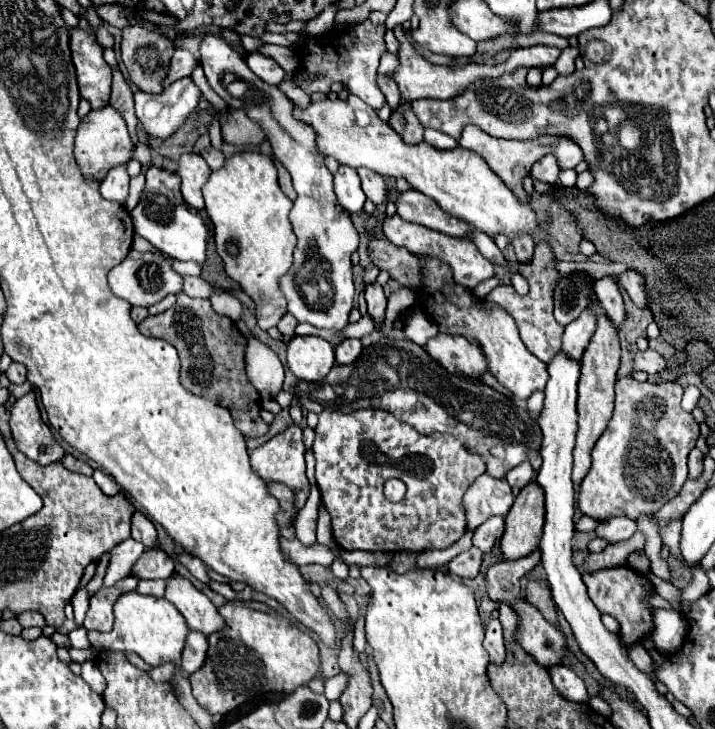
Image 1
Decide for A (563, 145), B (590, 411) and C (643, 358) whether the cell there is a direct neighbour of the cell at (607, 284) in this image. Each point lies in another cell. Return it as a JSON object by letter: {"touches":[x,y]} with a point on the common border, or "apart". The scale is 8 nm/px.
{"A":"apart","B":{"touches":[609,319]},"C":"apart"}

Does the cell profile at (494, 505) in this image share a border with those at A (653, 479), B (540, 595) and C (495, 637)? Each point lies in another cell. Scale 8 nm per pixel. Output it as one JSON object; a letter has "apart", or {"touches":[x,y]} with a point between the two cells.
{"A":"apart","B":"apart","C":"apart"}

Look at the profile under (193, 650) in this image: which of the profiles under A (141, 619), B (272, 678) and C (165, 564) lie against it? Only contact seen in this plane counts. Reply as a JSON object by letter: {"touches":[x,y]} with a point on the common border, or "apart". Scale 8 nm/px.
{"A":{"touches":[183,647]},"B":{"touches":[205,657]},"C":"apart"}

